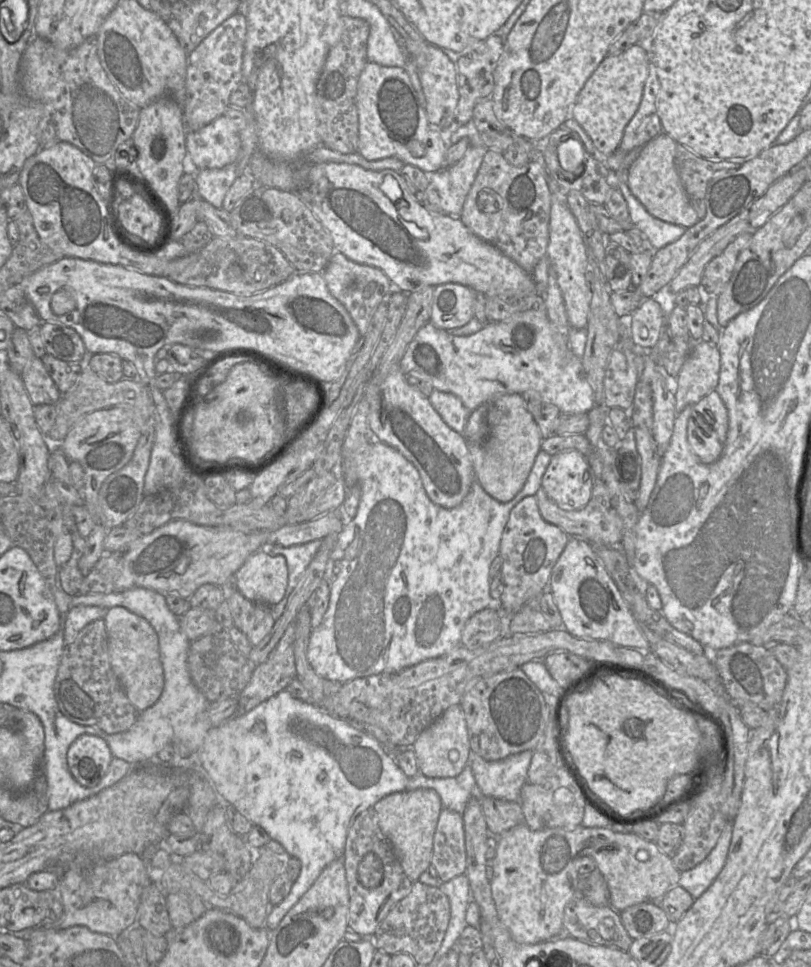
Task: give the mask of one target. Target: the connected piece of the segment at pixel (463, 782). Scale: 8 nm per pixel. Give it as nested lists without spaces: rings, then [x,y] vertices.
[[[135,587],[123,591],[112,591],[111,593],[89,593],[89,594],[79,594],[73,596],[71,601],[71,607],[74,606],[97,606],[102,607],[105,609],[109,609],[112,607],[124,607],[131,612],[145,618],[151,626],[154,628],[155,632],[157,633],[158,640],[159,640],[159,651],[161,657],[161,663],[164,670],[164,688],[161,693],[161,696],[153,704],[151,707],[143,710],[140,712],[136,722],[134,725],[127,731],[115,733],[115,734],[107,734],[104,737],[104,740],[107,742],[112,755],[115,758],[120,758],[122,760],[127,761],[132,766],[139,766],[145,763],[152,763],[156,762],[157,754],[168,744],[173,743],[182,743],[185,745],[190,751],[195,753],[195,768],[202,770],[207,777],[210,779],[216,793],[218,794],[221,805],[231,805],[239,810],[244,816],[246,816],[254,825],[258,825],[265,829],[265,831],[269,834],[272,840],[279,842],[284,849],[286,850],[287,854],[290,857],[294,857],[300,860],[301,862],[301,871],[296,879],[295,883],[293,884],[290,893],[288,896],[279,904],[272,906],[268,912],[266,923],[267,929],[271,930],[278,926],[280,921],[284,918],[287,912],[299,901],[299,899],[308,891],[308,889],[313,885],[316,879],[319,877],[323,869],[330,864],[332,861],[338,858],[343,858],[345,843],[347,838],[348,829],[350,824],[355,815],[364,811],[369,808],[373,808],[374,805],[383,797],[396,793],[396,792],[403,792],[403,791],[410,791],[415,789],[433,789],[439,795],[442,805],[444,808],[453,810],[458,812],[459,814],[463,814],[467,803],[471,798],[482,798],[481,791],[476,783],[474,778],[471,766],[467,764],[463,771],[455,776],[455,777],[448,777],[448,778],[437,778],[437,777],[426,777],[422,774],[418,774],[416,776],[408,776],[406,775],[395,763],[392,756],[388,753],[385,747],[377,741],[371,735],[362,732],[353,726],[351,726],[347,721],[344,719],[335,717],[318,706],[313,704],[304,702],[300,699],[295,698],[290,692],[287,690],[283,690],[278,694],[272,696],[271,698],[267,699],[266,701],[262,702],[261,704],[257,705],[255,708],[248,712],[239,712],[232,718],[228,719],[224,723],[219,726],[212,726],[209,718],[207,709],[210,705],[206,697],[203,693],[196,687],[193,683],[189,669],[187,664],[188,658],[188,651],[190,647],[191,641],[186,637],[184,632],[181,629],[180,619],[176,615],[174,615],[167,606],[166,603],[166,595],[157,592],[155,590]]]

